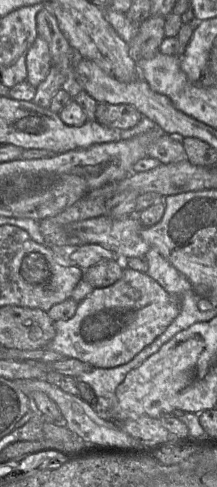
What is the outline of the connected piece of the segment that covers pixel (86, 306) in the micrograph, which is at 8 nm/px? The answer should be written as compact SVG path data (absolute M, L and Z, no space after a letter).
M124 268L121 278L110 286L94 288L82 300L69 320L55 321L55 337L45 347L67 358L77 359L93 368L114 368L132 360L143 348L161 335L180 313L180 300L143 272Z

